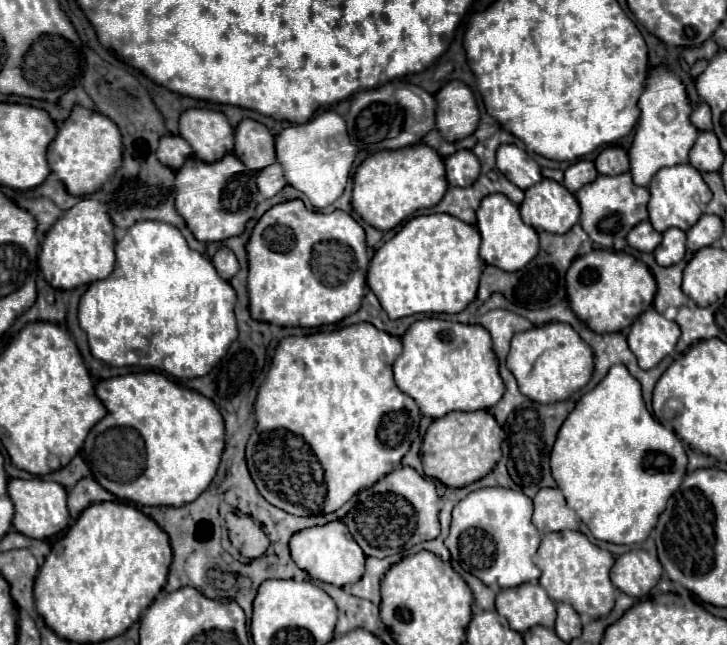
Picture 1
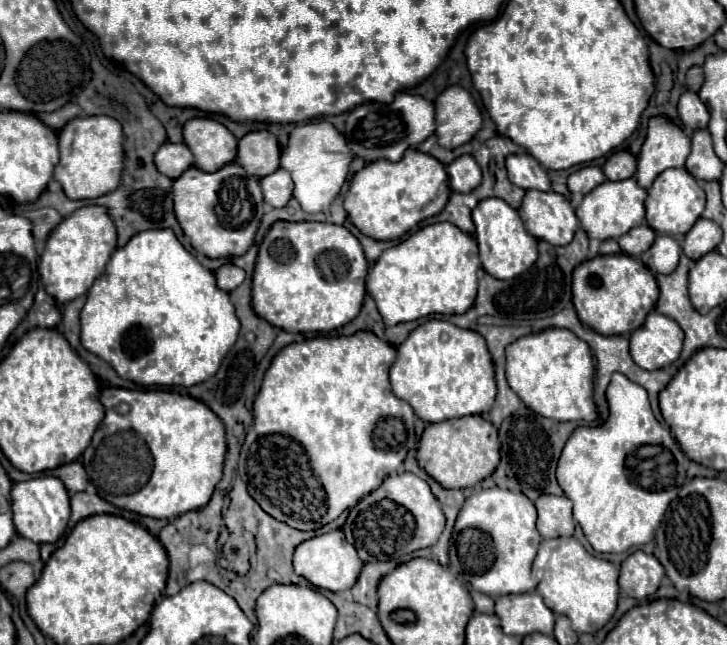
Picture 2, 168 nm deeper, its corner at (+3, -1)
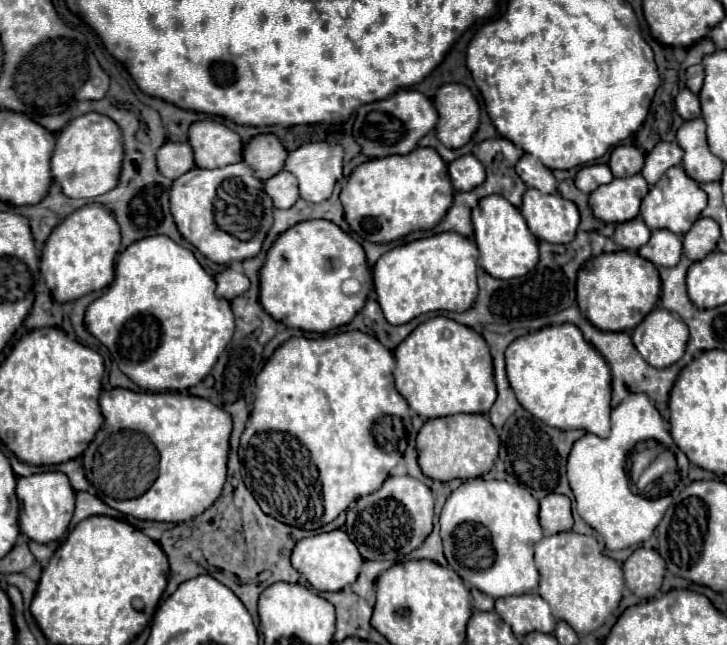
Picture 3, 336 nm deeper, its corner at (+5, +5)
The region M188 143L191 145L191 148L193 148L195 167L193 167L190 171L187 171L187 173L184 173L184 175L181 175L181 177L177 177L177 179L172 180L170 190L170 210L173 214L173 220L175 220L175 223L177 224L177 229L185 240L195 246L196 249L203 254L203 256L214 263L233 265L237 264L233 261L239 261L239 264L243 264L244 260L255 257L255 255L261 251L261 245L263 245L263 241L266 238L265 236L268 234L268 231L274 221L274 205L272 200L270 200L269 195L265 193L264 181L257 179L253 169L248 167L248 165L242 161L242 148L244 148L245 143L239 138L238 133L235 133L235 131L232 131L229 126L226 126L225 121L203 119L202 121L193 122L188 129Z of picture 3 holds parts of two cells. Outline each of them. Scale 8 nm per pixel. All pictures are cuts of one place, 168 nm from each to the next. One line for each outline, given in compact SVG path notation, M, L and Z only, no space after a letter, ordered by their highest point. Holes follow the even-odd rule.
M223 120L195 121L188 129L194 162L201 169L217 169L242 161L244 142Z
M243 161L217 169L193 167L181 177L172 180L170 210L181 236L195 246L209 260L217 264L243 264L244 260L255 257L274 221L274 205L265 193L264 181L257 179L253 169Z

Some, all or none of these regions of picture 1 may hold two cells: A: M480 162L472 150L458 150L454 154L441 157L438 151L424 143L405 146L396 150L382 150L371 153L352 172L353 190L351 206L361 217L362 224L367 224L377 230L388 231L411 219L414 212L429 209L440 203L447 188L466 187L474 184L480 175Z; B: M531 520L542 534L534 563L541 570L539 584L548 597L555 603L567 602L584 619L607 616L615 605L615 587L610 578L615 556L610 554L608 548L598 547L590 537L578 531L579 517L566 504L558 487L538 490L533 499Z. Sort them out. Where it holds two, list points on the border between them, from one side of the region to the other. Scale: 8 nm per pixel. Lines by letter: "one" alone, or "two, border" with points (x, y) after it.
A: two, border (443, 157), (445, 177), (449, 186)
B: two, border (577, 529), (566, 528), (542, 534)

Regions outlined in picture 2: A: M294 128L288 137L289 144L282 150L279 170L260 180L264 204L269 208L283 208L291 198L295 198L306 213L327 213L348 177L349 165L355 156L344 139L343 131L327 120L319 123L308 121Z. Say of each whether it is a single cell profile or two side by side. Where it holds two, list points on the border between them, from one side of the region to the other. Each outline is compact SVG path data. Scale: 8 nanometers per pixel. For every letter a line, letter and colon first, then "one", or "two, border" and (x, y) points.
A: two, border (280, 168), (285, 169), (290, 175), (293, 184), (292, 197)

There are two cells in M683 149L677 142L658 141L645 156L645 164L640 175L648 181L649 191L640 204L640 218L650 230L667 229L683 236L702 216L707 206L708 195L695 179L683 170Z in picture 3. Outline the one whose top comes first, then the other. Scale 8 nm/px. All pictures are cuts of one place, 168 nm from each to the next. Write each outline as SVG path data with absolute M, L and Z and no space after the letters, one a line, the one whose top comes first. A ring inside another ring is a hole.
M658 141L645 156L645 164L640 175L648 185L656 185L670 167L682 166L683 149L677 142Z
M683 166L670 167L656 185L650 186L640 204L640 218L649 226L650 230L667 229L668 231L683 236L702 216L702 211L707 206L708 195L695 179L689 177Z

